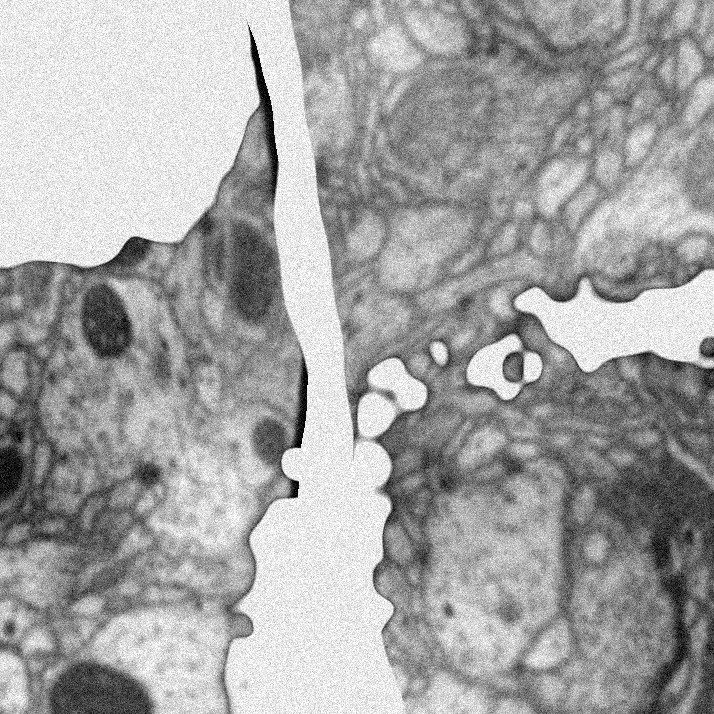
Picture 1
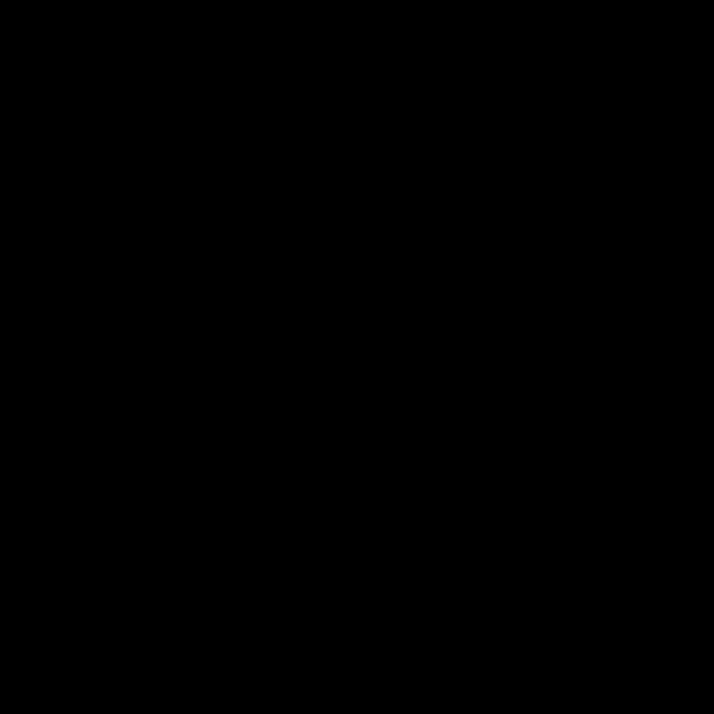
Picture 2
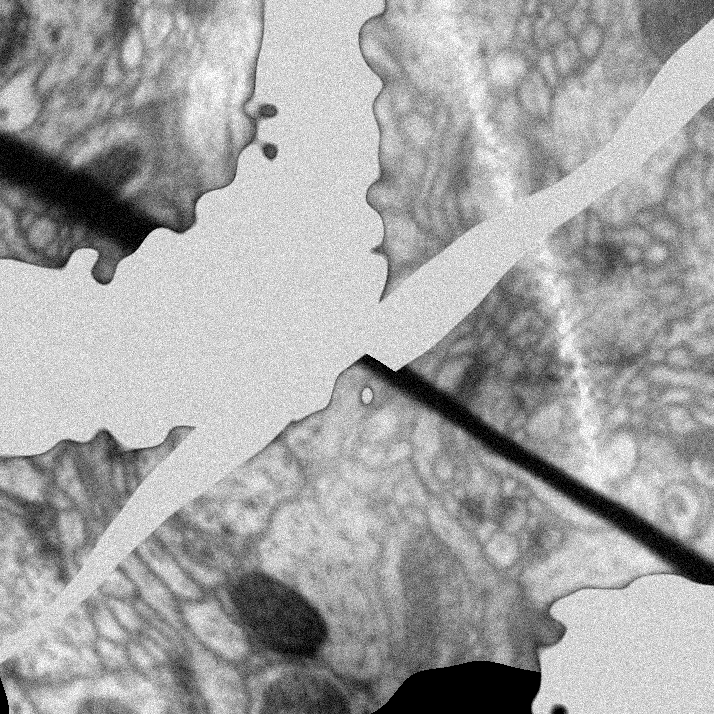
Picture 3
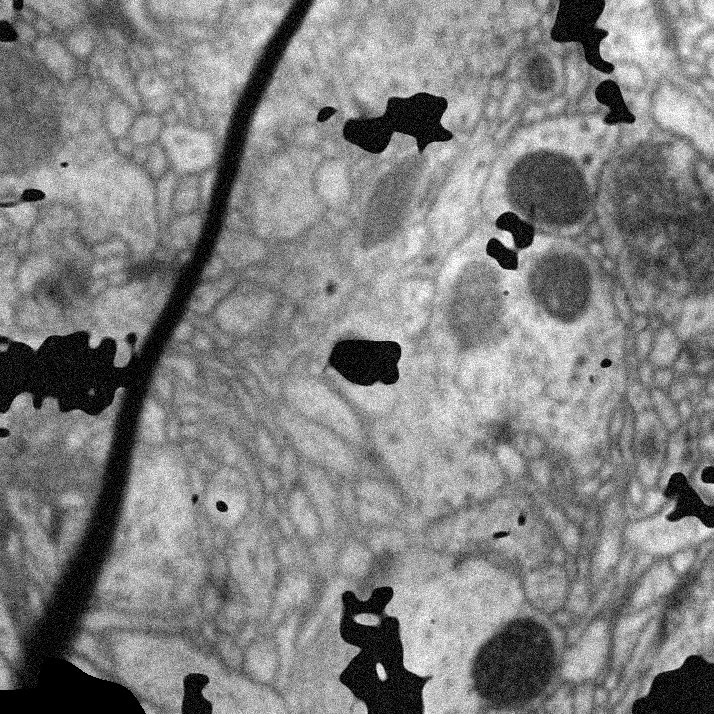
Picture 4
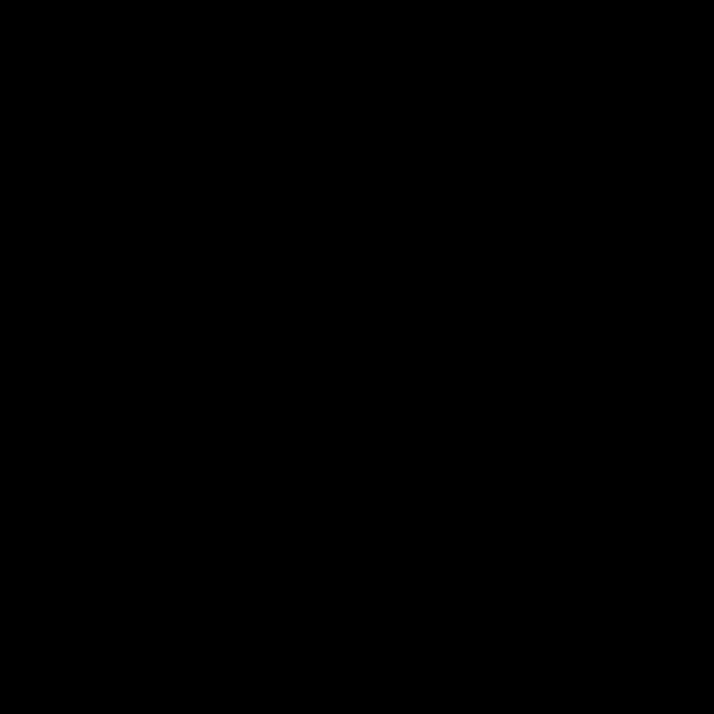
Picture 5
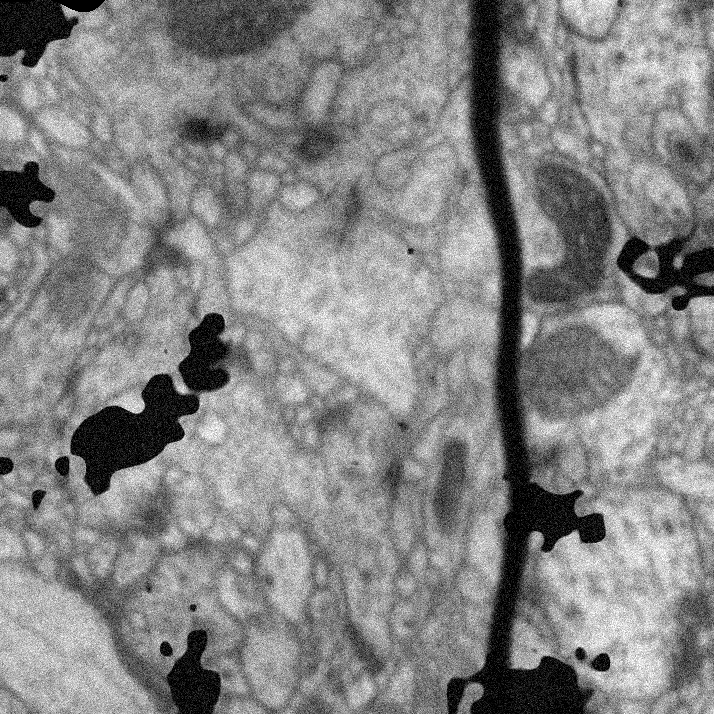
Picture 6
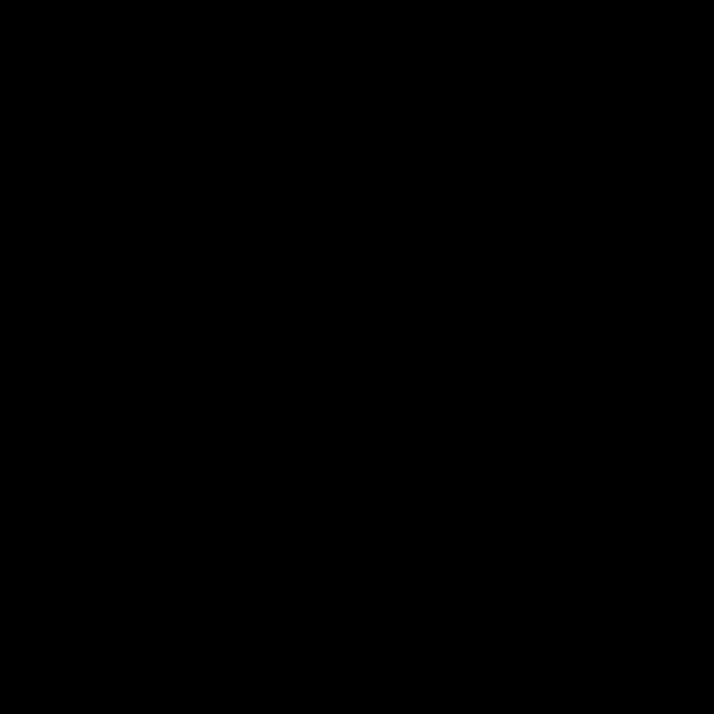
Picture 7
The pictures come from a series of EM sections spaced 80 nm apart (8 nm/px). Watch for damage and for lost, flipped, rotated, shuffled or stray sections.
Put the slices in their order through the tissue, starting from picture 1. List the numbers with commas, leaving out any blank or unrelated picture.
1, 4, 3, 6

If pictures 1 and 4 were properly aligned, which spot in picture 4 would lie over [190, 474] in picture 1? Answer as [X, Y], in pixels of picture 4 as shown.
[457, 419]

